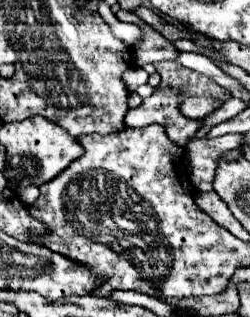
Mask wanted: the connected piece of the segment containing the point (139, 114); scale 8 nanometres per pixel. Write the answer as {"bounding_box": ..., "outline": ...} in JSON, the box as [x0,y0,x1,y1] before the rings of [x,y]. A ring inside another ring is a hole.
{"bounding_box":[126,88,200,146],"outline":[[[176,88],[160,90],[166,98],[146,98],[138,108],[132,108],[126,114],[128,128],[142,128],[146,124],[162,124],[178,146],[186,146],[188,138],[198,130],[200,120],[186,118],[180,112],[180,92]]]}

